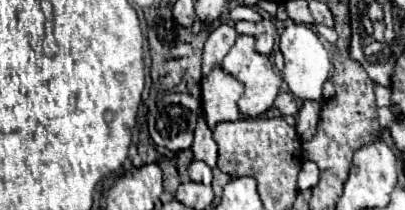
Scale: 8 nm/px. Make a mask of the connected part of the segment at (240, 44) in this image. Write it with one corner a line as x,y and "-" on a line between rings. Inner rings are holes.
239,35
237,41
235,41
235,45
231,47
231,51
225,55
221,67
227,73
231,73
237,79
241,79
243,85
245,85
245,93
239,99
239,111
243,115
247,115
247,117
259,117
261,113
265,113
273,105
273,101
275,101
277,93
279,93
279,87
281,87
281,77
275,73
273,63
269,61
269,57
255,51
255,39
253,37

